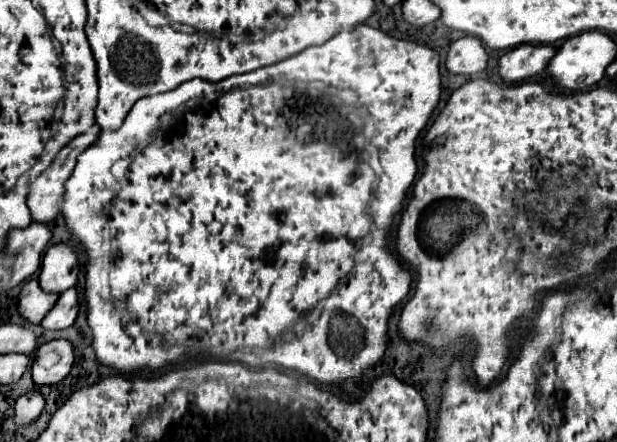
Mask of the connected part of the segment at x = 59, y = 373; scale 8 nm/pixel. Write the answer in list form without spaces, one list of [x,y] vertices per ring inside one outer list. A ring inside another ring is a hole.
[[[54,339],[50,343],[44,343],[36,349],[32,359],[32,381],[42,385],[56,385],[60,383],[72,369],[74,363],[74,351],[72,345],[64,339]]]

